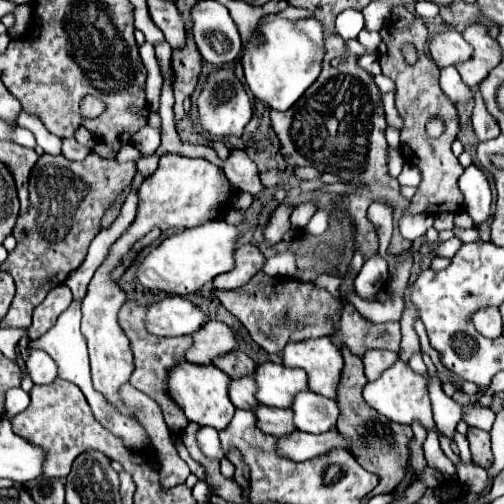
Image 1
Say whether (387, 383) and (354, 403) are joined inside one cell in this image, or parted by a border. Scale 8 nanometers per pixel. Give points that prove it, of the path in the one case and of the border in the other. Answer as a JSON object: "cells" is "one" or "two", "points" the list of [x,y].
{"cells":"two","points":[[368,382],[362,392],[365,401],[383,417],[387,417],[387,419],[404,426],[412,426]]}

